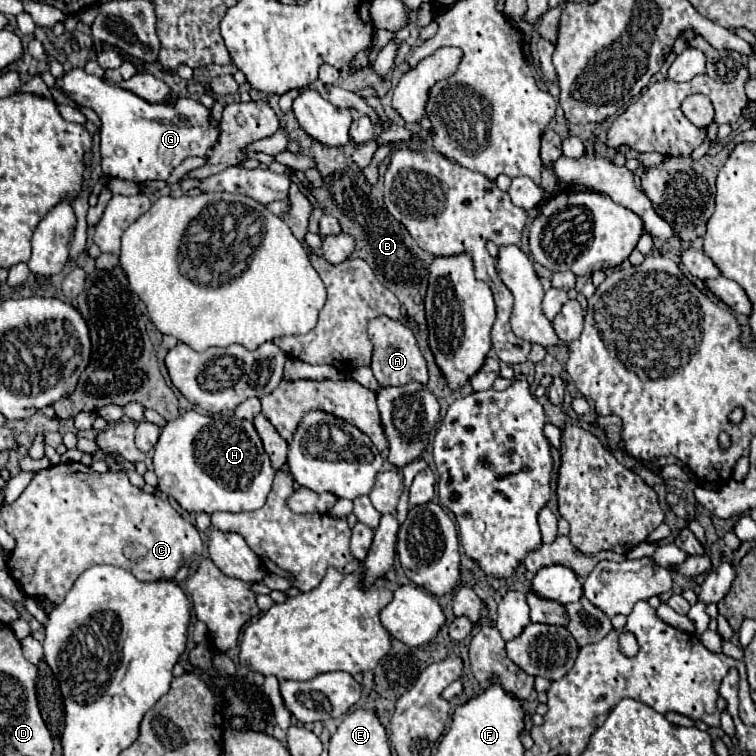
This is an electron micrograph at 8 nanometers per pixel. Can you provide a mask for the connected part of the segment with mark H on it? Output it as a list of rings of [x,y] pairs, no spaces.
[[[186,411],[182,417],[174,419],[174,421],[168,421],[166,427],[162,429],[160,433],[160,439],[154,447],[154,473],[158,475],[158,489],[170,497],[174,497],[178,501],[178,505],[188,511],[188,513],[216,513],[216,511],[230,511],[230,513],[244,513],[244,511],[254,511],[254,509],[260,509],[264,503],[266,503],[266,497],[272,489],[272,479],[274,479],[274,469],[270,465],[270,459],[262,447],[262,441],[252,425],[252,421],[244,421],[244,419],[238,419],[234,415],[230,417],[222,417],[222,415],[202,415],[202,413],[196,413],[196,411]]]

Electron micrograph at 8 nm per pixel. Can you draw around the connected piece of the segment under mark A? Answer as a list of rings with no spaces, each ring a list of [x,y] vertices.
[[[376,317],[368,323],[368,337],[374,345],[374,355],[372,355],[372,371],[374,377],[378,379],[380,387],[400,387],[410,381],[420,381],[426,385],[428,381],[428,369],[426,369],[426,359],[422,357],[418,343],[408,327],[404,327],[398,321],[392,321],[388,317]]]

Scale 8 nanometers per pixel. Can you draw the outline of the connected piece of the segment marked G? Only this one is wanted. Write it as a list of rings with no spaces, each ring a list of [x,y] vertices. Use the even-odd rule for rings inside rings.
[[[72,69],[58,79],[58,89],[72,101],[90,107],[100,117],[100,153],[102,173],[134,183],[166,181],[174,167],[186,157],[208,153],[220,137],[220,125],[212,125],[212,111],[192,97],[178,97],[174,105],[142,101],[118,85],[108,85],[104,79],[88,75],[84,69]]]

